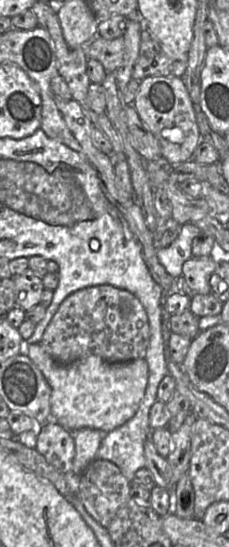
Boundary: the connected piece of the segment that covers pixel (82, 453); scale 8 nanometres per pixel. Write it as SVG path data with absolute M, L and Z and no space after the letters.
M91 428L71 431L74 434L75 457L72 476L77 479L86 467L95 459L101 442L107 432Z

